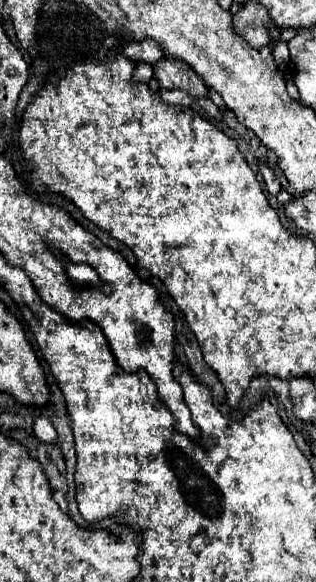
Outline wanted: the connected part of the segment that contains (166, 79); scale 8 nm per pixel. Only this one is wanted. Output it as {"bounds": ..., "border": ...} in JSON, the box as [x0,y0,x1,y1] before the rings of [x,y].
{"bounds":[153,60,209,98],"border":[[[159,60],[153,64],[155,78],[159,80],[159,86],[165,90],[183,90],[193,98],[207,98],[209,90],[203,86],[203,80],[195,76],[195,70],[187,68],[187,64],[179,64],[175,60]]]}

